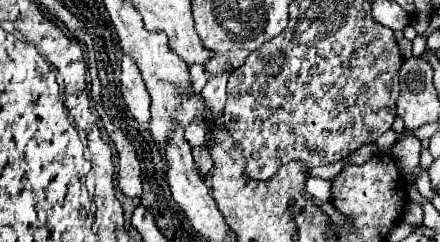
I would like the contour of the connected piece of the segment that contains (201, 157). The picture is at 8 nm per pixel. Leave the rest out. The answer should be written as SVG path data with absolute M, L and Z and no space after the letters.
M206 146L194 148L194 150L192 150L192 156L194 156L194 164L200 168L200 170L198 170L200 178L206 178L206 174L208 174L210 168L212 168L212 164L210 164L210 154L208 154Z

